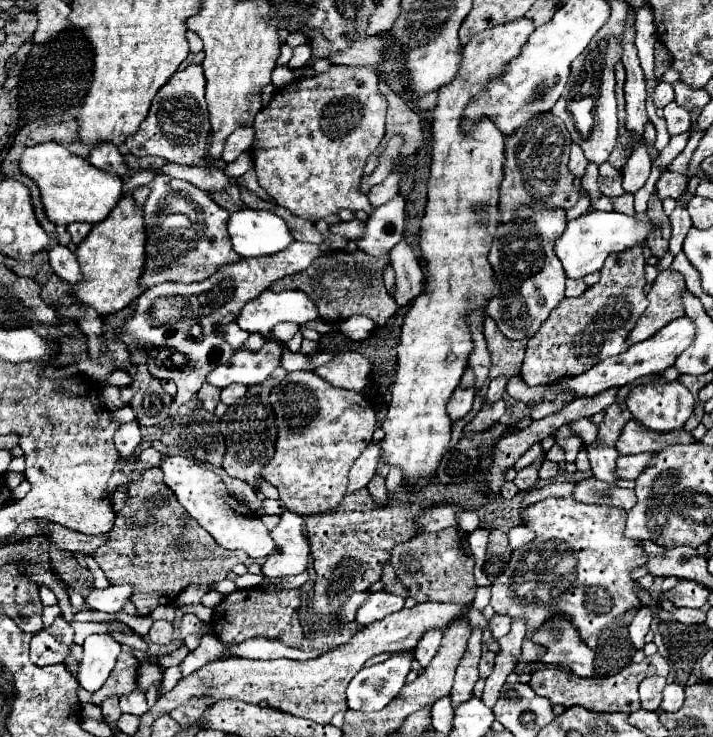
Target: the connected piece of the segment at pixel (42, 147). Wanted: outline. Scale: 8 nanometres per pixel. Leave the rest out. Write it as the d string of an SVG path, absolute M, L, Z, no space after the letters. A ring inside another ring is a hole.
M45 142L25 148L19 162L19 170L35 180L41 192L45 214L53 224L63 226L71 222L97 224L107 218L107 214L115 208L115 204L121 198L121 186L123 186L121 178L93 168L85 158L71 154L65 146L57 142Z

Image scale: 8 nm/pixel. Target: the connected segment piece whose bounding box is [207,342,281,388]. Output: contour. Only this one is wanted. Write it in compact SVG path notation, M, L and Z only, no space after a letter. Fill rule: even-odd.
M265 342L259 352L249 352L245 348L237 350L225 366L217 366L207 378L211 386L225 388L235 382L239 384L261 384L281 362L281 346L275 342Z

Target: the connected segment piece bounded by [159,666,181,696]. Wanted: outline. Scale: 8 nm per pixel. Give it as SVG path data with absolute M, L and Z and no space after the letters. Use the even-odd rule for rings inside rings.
M179 666L167 668L167 670L165 670L165 678L163 678L163 690L159 692L159 696L165 694L167 690L171 690L171 688L179 682L179 678L181 678L181 668L179 668Z

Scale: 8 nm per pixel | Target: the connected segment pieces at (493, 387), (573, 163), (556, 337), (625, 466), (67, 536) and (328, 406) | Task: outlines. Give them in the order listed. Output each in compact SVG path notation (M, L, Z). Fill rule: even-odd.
M493 378L489 382L489 388L487 388L487 394L485 394L485 402L489 406L493 406L497 400L501 400L503 392L505 392L505 386L507 386L507 380L505 378Z
M573 144L573 146L571 146L571 158L569 158L569 170L571 170L575 176L583 176L585 166L587 166L587 158L585 158L583 150L581 150L577 144Z
M643 244L609 254L601 268L601 280L587 288L585 294L565 298L557 310L551 312L549 320L527 342L527 352L521 366L521 378L527 386L541 386L563 376L577 376L599 360L617 356L629 348L625 338L647 308L647 298L643 292L647 280L643 266Z
M619 454L619 458L617 458L617 478L635 480L641 474L641 470L647 466L651 456L653 454L633 454L633 456Z
M49 524L47 536L63 550L67 548L71 552L83 552L89 556L93 556L95 550L109 540L107 534L105 536L85 536L65 526L59 526L59 524Z
M315 372L287 374L285 380L277 388L273 388L269 398L271 398L275 416L277 416L279 436L277 436L277 444L275 444L275 456L265 466L263 478L279 490L279 496L281 496L281 502L285 504L285 508L289 508L301 516L325 514L325 512L337 510L341 500L347 494L349 470L373 438L373 432L375 432L373 406L357 392L329 386L329 382L325 382Z

